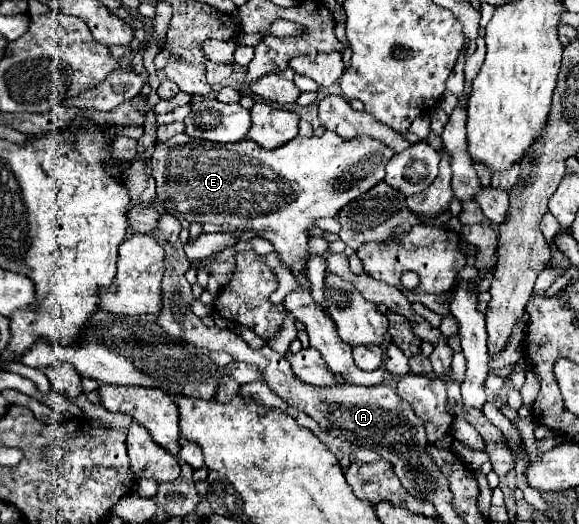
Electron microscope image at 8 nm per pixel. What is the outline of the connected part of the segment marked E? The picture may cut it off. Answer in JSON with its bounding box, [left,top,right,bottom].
[151,133,393,387]

